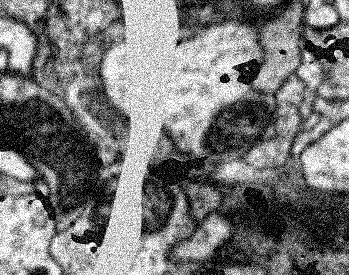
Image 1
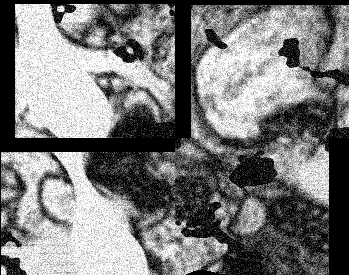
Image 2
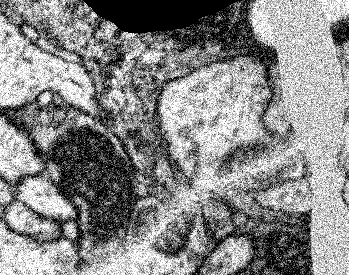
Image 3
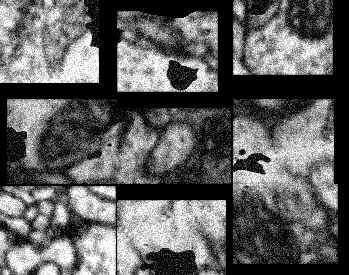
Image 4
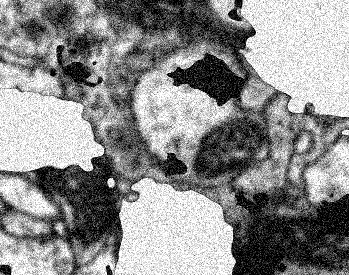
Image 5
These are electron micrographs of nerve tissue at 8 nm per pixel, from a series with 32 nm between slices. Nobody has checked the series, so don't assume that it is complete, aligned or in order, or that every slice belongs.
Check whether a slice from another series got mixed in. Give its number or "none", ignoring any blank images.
none

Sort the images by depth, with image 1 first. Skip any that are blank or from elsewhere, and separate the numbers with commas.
1, 5, 3, 4, 2

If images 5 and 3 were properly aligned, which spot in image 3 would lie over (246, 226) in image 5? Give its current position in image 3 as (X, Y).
(265, 236)

